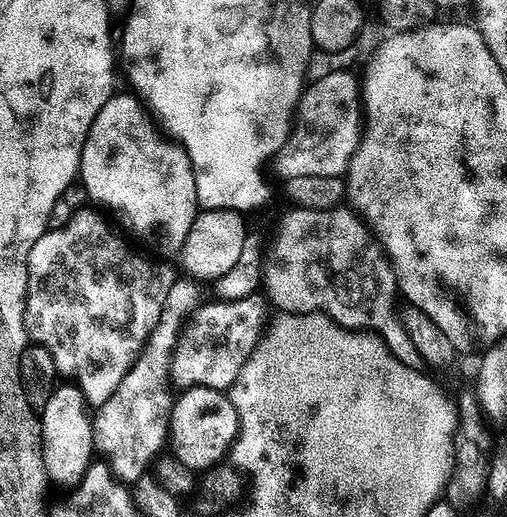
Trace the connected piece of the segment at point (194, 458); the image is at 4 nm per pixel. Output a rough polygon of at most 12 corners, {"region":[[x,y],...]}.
{"region":[[219,388],[181,391],[170,452],[193,470],[216,467],[240,416]]}

